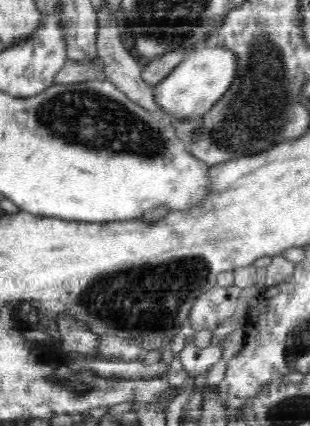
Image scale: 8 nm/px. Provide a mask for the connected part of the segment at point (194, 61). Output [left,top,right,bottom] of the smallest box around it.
[155,44,236,121]

